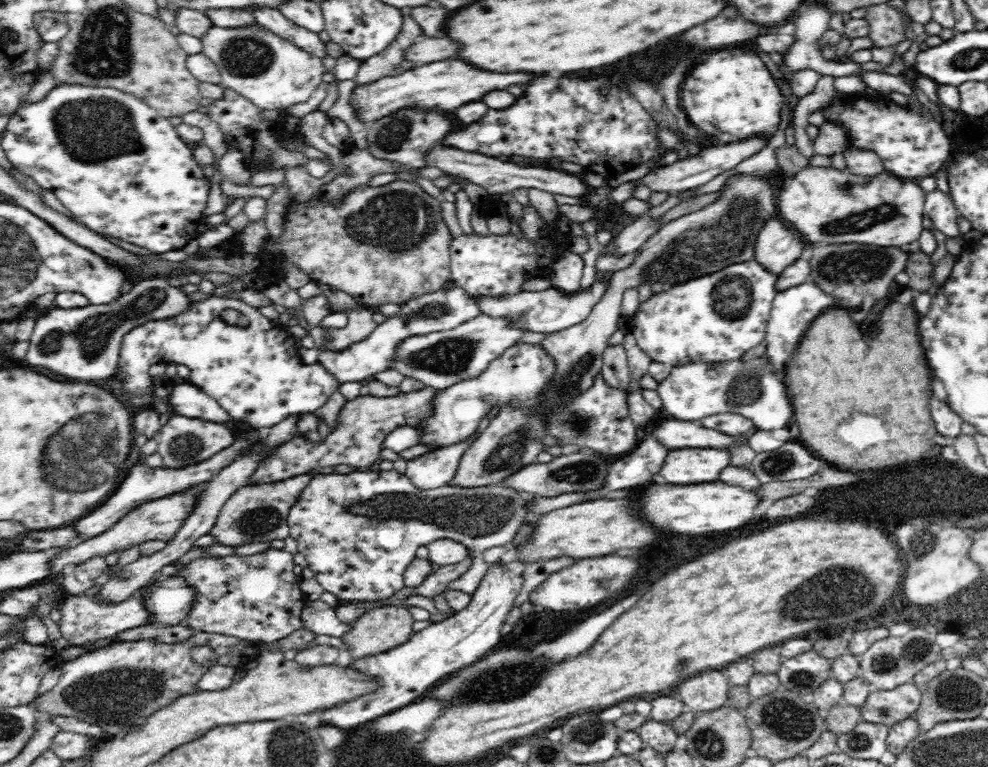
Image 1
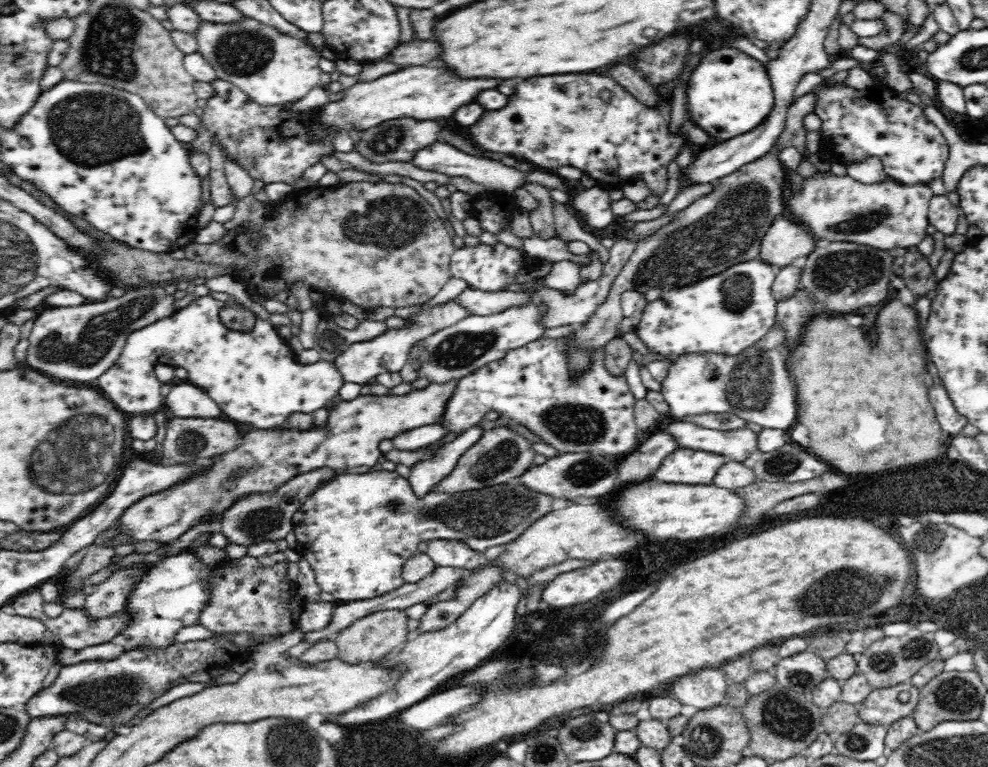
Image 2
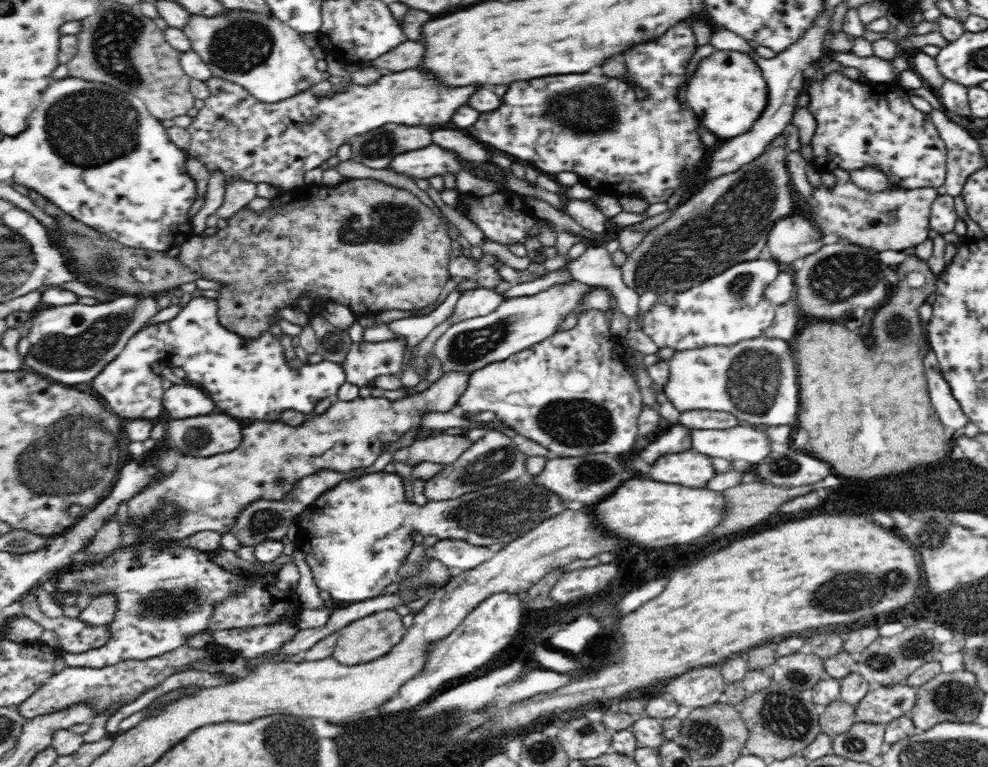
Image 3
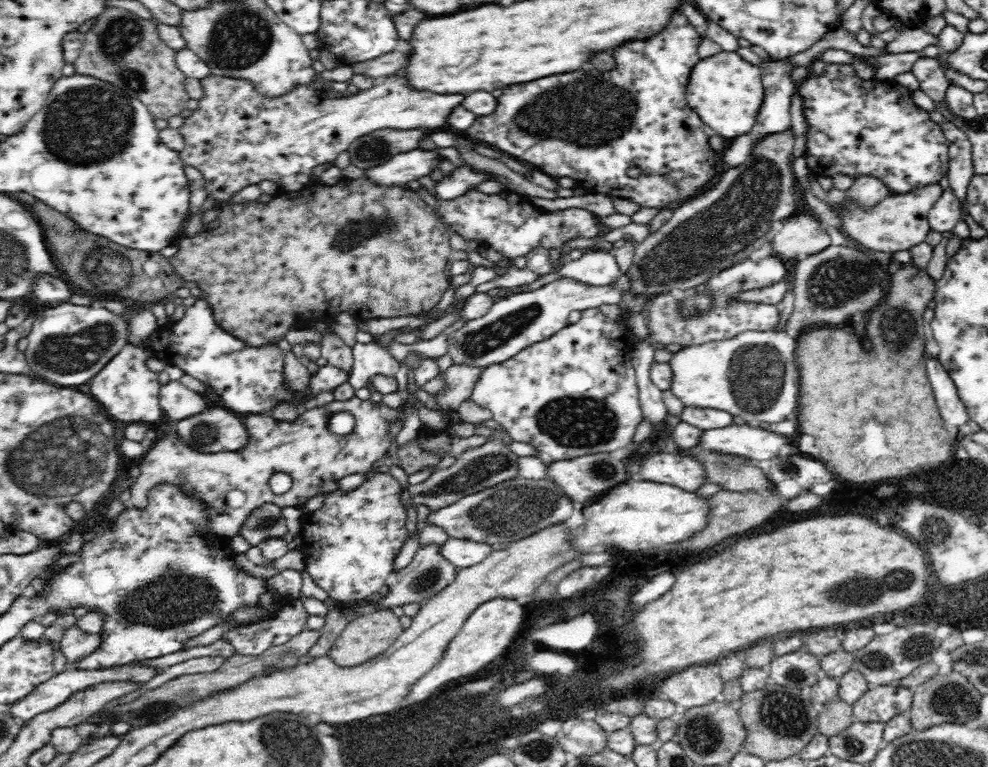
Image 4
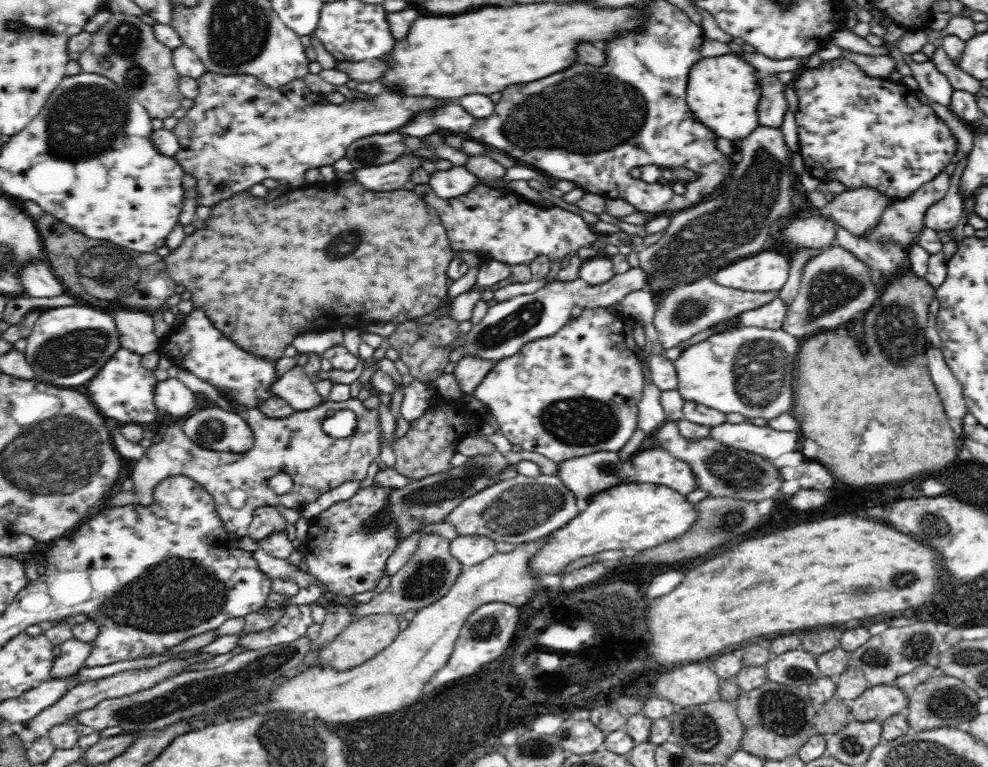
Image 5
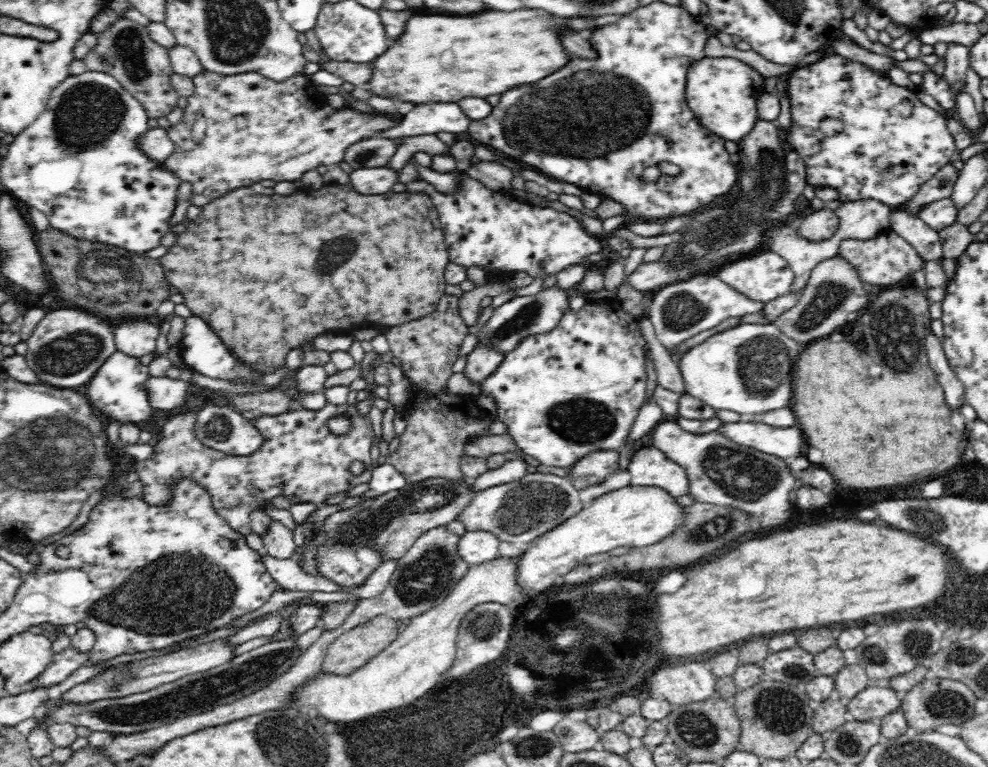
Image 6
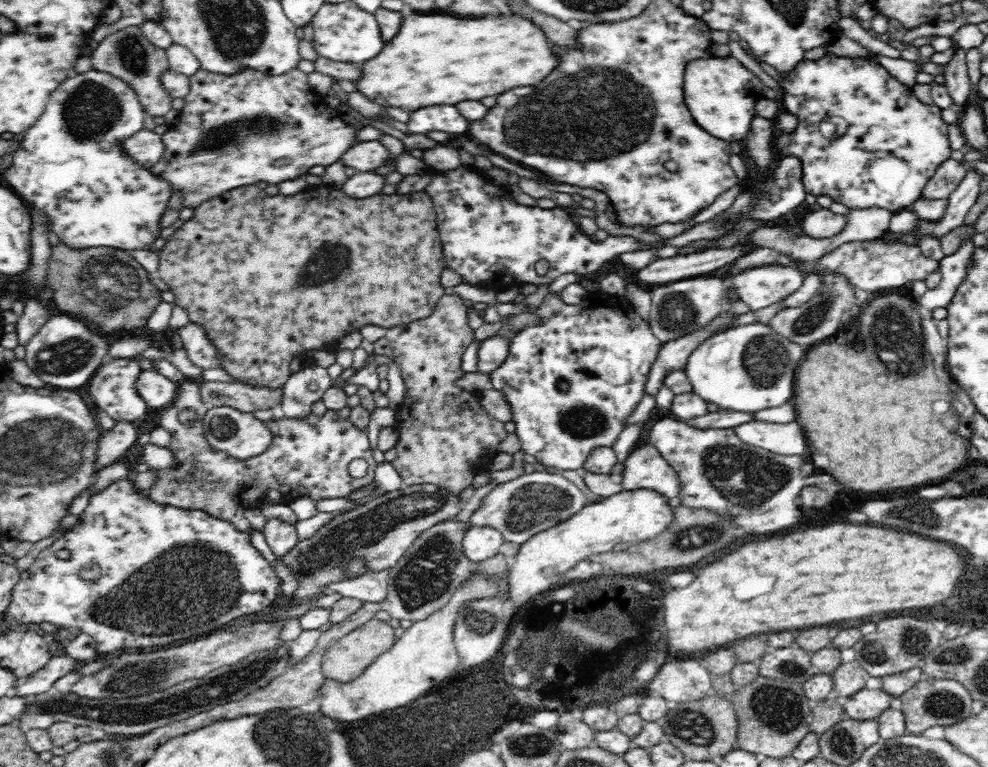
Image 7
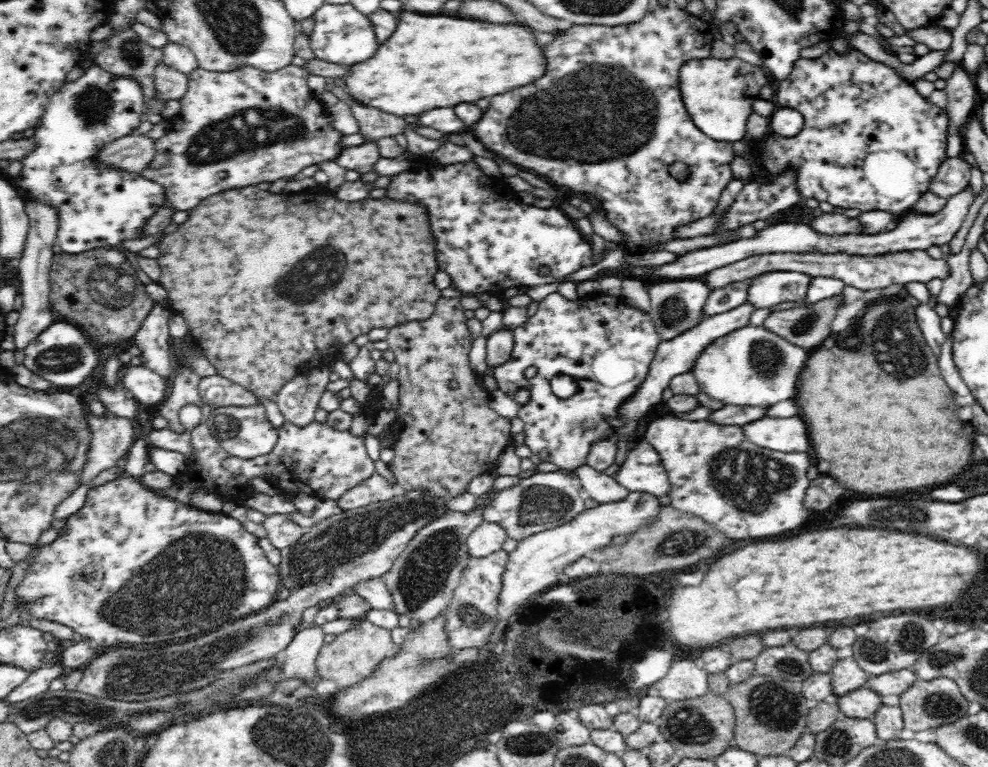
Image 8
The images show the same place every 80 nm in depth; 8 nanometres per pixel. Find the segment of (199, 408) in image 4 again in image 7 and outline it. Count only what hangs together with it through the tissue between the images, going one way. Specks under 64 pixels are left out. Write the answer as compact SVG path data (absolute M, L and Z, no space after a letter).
M141 369L134 387L146 402L148 409L164 409L175 402L178 382L166 378L155 370Z

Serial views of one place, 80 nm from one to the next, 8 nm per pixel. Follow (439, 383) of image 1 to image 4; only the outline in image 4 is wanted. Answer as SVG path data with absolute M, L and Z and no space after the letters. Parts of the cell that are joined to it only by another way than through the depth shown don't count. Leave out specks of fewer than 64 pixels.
M622 273L612 284L592 286L573 278L559 278L532 292L516 293L496 298L490 310L480 318L469 320L459 331L450 334L448 356L455 363L468 366L490 366L512 358L530 344L550 338L570 324L569 315L576 310L596 308L603 304L616 305L631 290L631 276Z

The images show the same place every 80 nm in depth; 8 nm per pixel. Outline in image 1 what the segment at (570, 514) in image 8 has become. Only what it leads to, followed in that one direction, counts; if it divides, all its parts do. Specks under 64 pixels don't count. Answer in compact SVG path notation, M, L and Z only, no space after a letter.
M332 470L318 471L302 491L298 502L290 509L287 523L289 535L297 543L297 552L304 554L307 566L314 572L318 584L332 592L342 603L371 602L390 598L404 587L406 566L416 558L416 548L427 546L437 539L459 541L470 550L470 568L448 584L448 587L472 595L491 564L483 560L487 549L505 546L516 540L519 530L537 515L529 506L538 498L536 494L510 488L503 482L483 487L454 487L452 485L422 491L405 474L396 470L377 472L355 471L347 474Z

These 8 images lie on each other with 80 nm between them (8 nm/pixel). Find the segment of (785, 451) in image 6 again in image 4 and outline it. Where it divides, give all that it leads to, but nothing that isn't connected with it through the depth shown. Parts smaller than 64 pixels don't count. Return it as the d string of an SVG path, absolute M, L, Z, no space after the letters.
M745 423L704 431L697 448L735 454L757 462L774 460L780 456L780 448L790 442L794 442L794 438L767 430L765 425Z

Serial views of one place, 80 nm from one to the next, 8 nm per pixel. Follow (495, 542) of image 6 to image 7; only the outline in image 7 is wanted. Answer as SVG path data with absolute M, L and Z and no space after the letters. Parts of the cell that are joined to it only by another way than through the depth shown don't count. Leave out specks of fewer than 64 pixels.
M472 526L466 531L462 545L464 554L476 563L496 556L504 542L504 537L497 528Z

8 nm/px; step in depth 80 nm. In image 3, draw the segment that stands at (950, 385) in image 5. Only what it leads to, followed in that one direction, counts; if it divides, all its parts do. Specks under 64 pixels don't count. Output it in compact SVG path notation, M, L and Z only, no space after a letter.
M926 368L926 376L928 376L928 388L930 388L930 400L940 416L940 420L944 422L944 426L948 428L962 428L968 424L966 414L962 412L960 404L956 402L956 398L952 396L952 390L948 386L948 382L944 380L942 372L934 370L934 368Z

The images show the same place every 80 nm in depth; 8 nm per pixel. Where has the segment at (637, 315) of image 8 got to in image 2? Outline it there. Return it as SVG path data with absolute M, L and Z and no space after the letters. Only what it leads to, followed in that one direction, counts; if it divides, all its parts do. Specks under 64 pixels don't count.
M573 334L558 338L544 337L540 340L535 340L534 342L529 342L527 345L521 346L520 348L515 348L514 350L509 350L508 354L500 360L495 360L490 362L490 364L485 364L482 368L474 370L472 374L467 374L464 378L459 380L456 390L453 392L450 402L448 402L448 408L444 412L444 427L450 431L450 434L462 435L469 429L476 427L478 422L481 422L484 415L489 411L495 411L499 414L499 417L506 417L512 422L518 425L526 427L531 433L534 433L537 437L541 437L542 442L550 444L557 451L557 454L562 453L601 453L606 456L614 456L614 458L622 458L632 452L633 448L636 449L636 437L638 436L638 426L635 424L635 404L637 399L635 398L630 386L626 382L626 377L624 374L616 376L612 374L605 365L605 352L603 348L584 348L584 353L588 353L590 357L590 366L582 368L582 370L575 370L571 368L571 358L569 358L569 346L573 343Z

